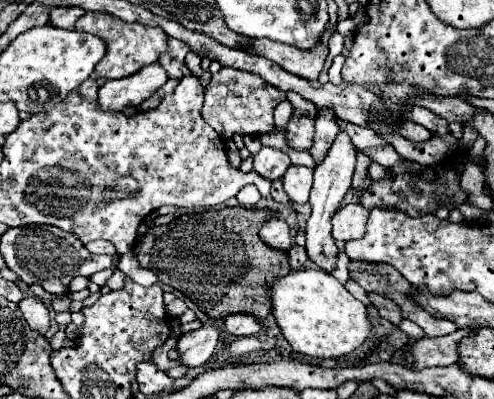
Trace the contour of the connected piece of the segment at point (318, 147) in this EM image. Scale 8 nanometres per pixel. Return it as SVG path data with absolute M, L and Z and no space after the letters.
M321 110L315 122L313 146L309 150L315 164L321 164L321 160L325 158L325 152L329 152L337 134L339 134L339 126L335 124L335 114L331 110Z

